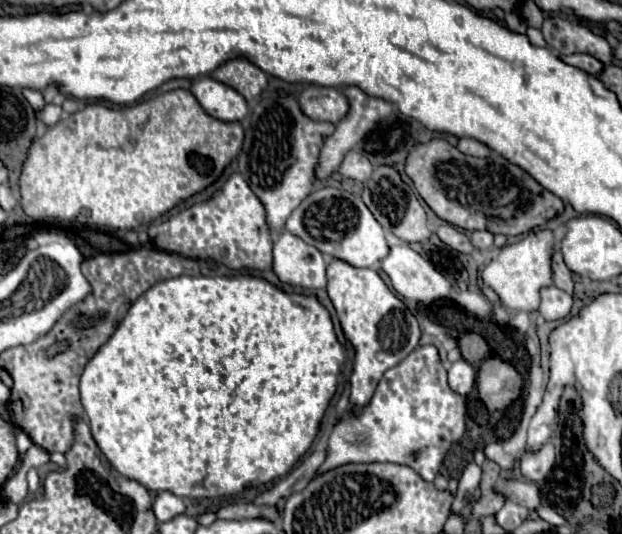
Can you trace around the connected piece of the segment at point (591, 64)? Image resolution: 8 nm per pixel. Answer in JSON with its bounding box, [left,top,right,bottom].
[561,53,601,75]

